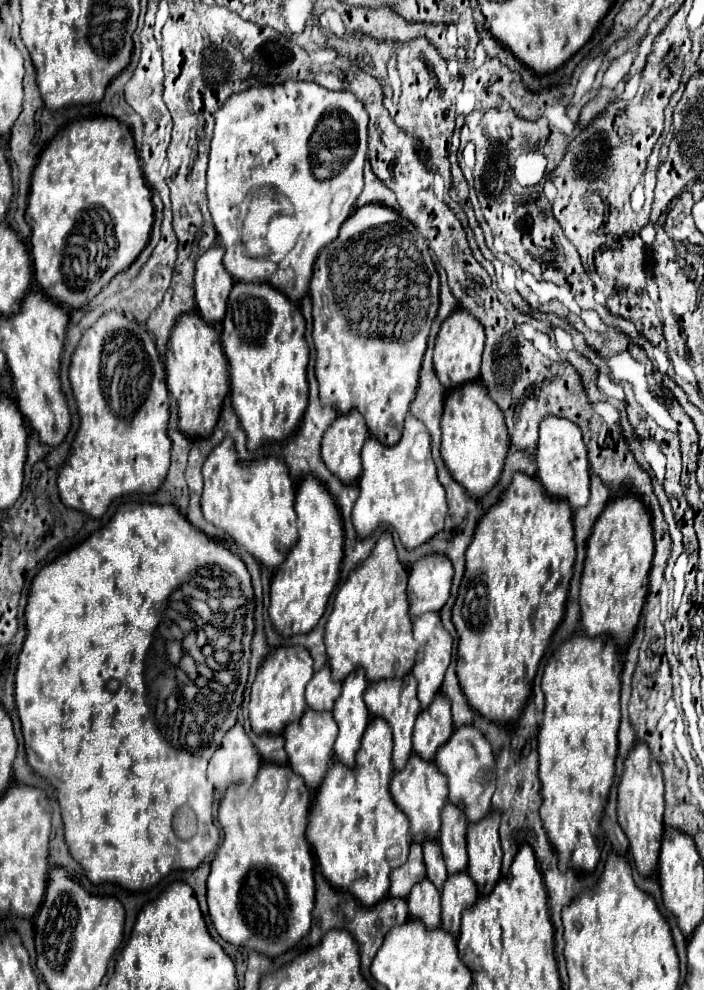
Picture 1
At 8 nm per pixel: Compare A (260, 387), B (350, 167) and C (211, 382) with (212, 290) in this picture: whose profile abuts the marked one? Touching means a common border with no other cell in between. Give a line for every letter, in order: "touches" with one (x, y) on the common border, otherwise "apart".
A: touches (226, 301)
B: touches (223, 262)
C: touches (202, 318)

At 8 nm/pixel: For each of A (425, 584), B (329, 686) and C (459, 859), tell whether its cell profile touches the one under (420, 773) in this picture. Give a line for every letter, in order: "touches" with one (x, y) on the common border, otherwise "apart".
A: apart
B: apart
C: touches (440, 818)

